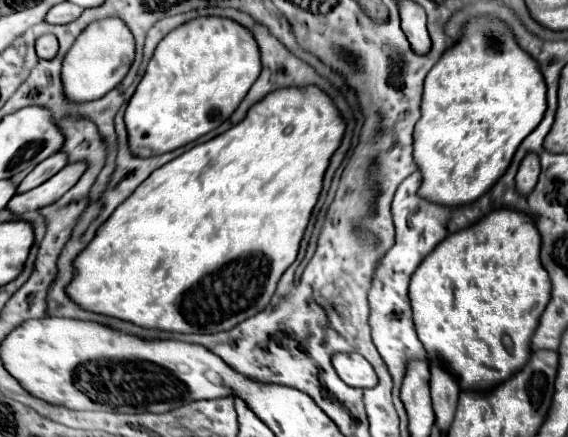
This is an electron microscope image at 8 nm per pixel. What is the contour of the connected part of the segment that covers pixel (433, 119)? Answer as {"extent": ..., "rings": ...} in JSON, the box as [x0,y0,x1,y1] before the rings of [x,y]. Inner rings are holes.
{"extent":[414,17,546,205],"rings":[[[476,17],[476,21],[468,21],[464,25],[460,39],[444,51],[436,67],[426,75],[424,81],[424,97],[422,97],[422,119],[418,121],[418,127],[414,131],[414,161],[418,163],[424,181],[420,187],[420,195],[426,195],[428,199],[434,199],[434,203],[446,203],[446,205],[462,205],[462,203],[472,203],[474,199],[482,197],[506,171],[510,165],[510,159],[514,157],[514,151],[522,143],[522,139],[542,121],[542,115],[546,111],[546,81],[544,75],[538,67],[538,61],[532,57],[526,57],[526,51],[518,45],[516,37],[510,33],[510,27],[504,21],[498,21],[496,17]]]}

